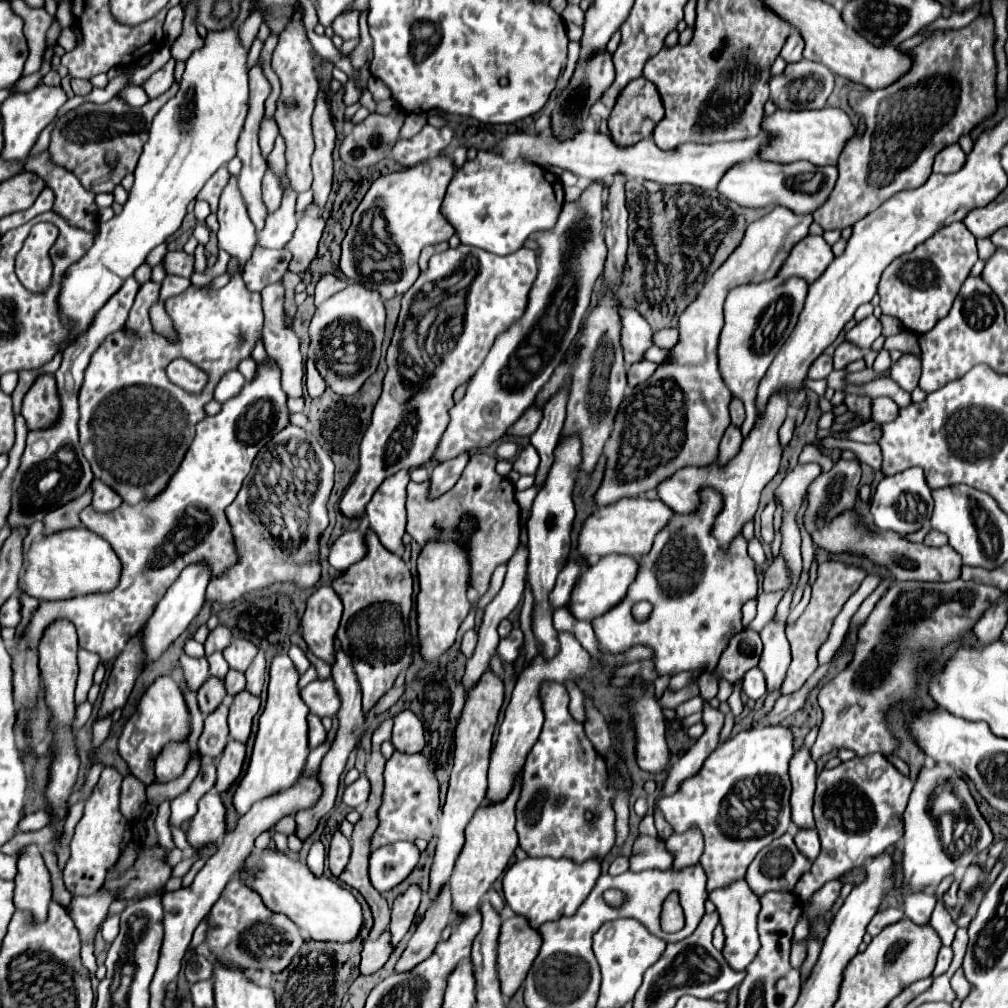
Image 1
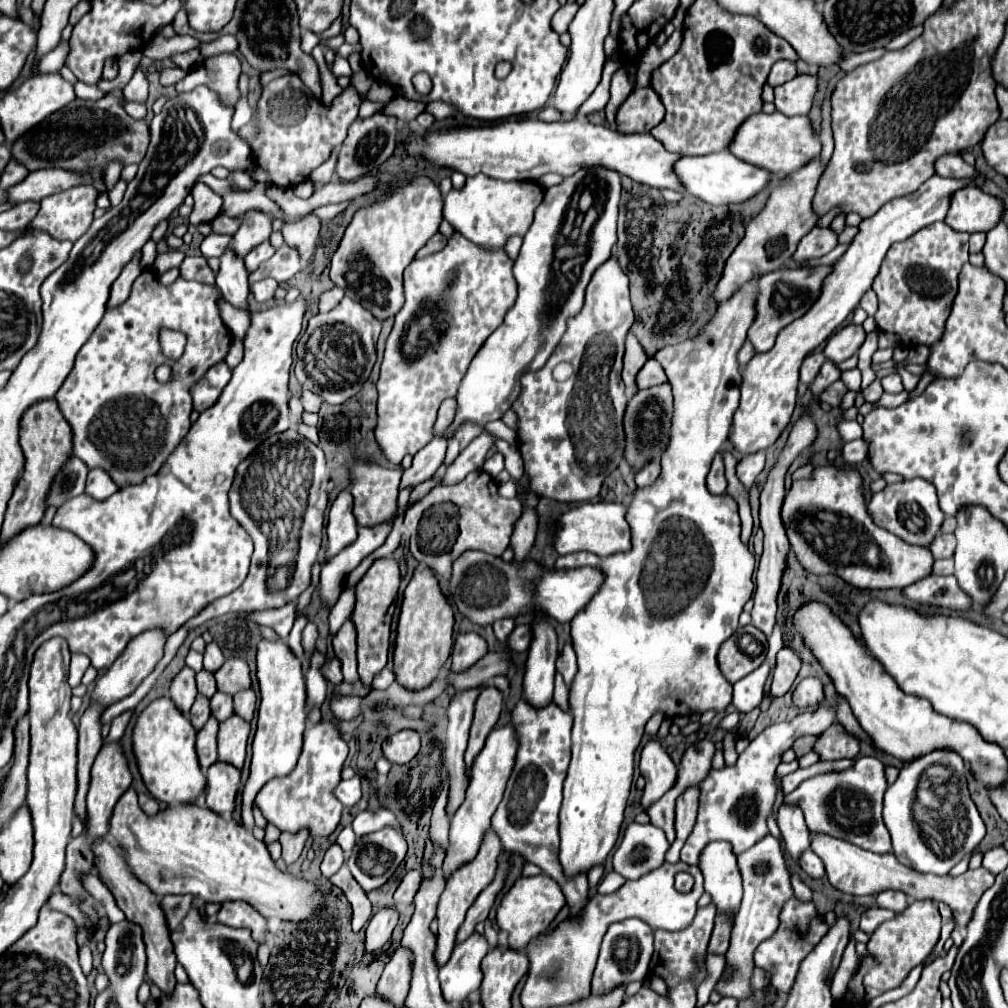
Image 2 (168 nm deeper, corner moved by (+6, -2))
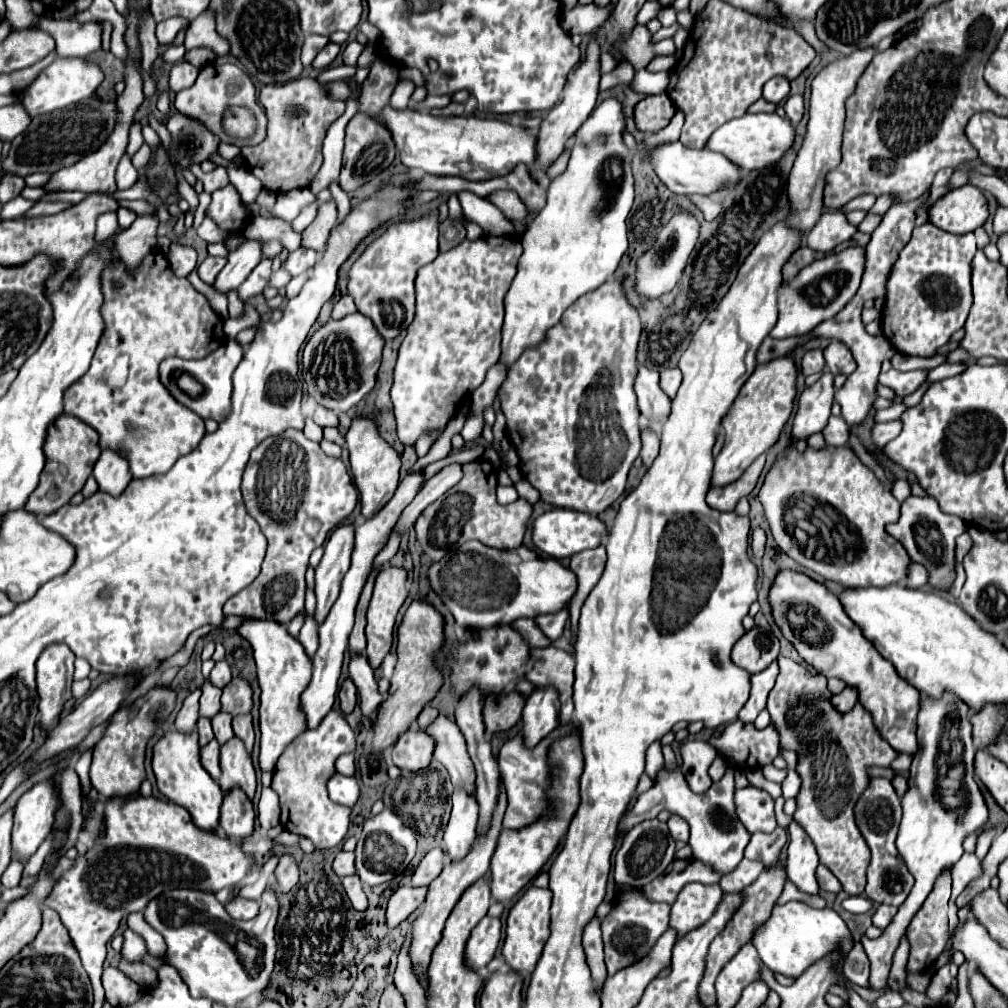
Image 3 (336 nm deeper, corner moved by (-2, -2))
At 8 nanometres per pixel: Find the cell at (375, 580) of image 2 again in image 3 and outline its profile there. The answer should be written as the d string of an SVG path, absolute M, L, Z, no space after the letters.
M387 566L375 580L375 590L373 590L369 610L367 610L367 628L365 628L365 634L367 634L367 650L365 652L367 652L369 664L373 668L377 668L381 664L381 660L385 658L385 654L391 650L395 618L397 618L397 612L407 598L405 582L407 582L407 572L403 568L393 568L393 566Z

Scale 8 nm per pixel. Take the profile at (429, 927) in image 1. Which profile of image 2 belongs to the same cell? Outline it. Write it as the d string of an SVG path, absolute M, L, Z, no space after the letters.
M399 946L383 970L377 994L391 1000L395 1006L401 1006L409 992L409 974L413 974L413 956L405 946Z

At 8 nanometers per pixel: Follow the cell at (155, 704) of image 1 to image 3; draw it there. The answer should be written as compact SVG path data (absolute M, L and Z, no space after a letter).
M177 730L167 732L153 748L153 772L157 778L157 788L163 796L181 804L193 818L193 824L201 830L213 832L219 826L219 808L223 802L223 794L219 784L205 772L199 760L197 732L181 734Z

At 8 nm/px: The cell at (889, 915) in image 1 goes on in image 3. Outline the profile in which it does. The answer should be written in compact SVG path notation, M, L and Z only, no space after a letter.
M879 906L879 910L873 916L873 926L885 930L885 926L889 926L889 922L893 920L893 914L897 914L897 908L893 908L893 906Z

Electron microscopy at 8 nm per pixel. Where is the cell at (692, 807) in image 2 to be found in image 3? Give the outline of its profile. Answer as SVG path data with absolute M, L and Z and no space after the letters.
M685 740L681 744L681 760L683 760L681 770L683 770L683 776L693 792L703 794L713 784L707 774L707 768L715 760L715 756L717 756L715 748L707 746L705 742Z

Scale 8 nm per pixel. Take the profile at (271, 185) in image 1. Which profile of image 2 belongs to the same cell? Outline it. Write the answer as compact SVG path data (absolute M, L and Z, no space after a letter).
M247 210L241 218L241 226L233 236L233 250L237 256L245 256L251 248L267 240L273 232L271 216L265 214L263 210Z

